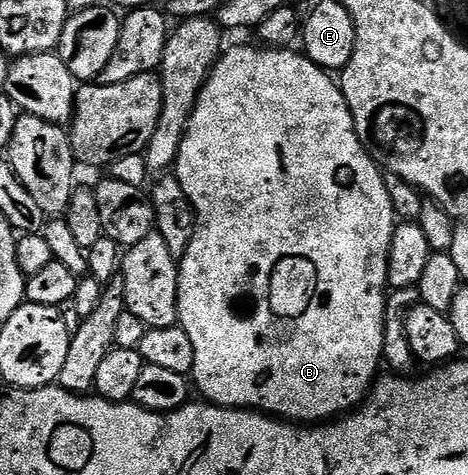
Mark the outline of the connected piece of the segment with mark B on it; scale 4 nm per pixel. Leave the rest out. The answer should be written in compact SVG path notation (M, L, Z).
M260 45L257 46L233 46L230 50L228 47L221 57L217 59L216 64L213 65L213 71L209 73L209 79L205 81L205 87L201 90L201 95L195 104L193 114L189 118L189 127L185 130L181 147L177 153L175 176L179 180L179 184L183 184L183 192L187 192L187 200L191 200L193 210L197 214L197 233L193 235L185 255L179 259L181 275L179 276L180 316L178 321L180 328L185 330L188 338L191 339L191 345L195 347L196 364L193 366L191 378L195 383L196 389L197 386L201 389L201 394L205 397L202 399L206 403L222 408L260 412L290 424L325 424L338 416L345 416L356 410L365 401L370 391L372 391L375 379L378 377L377 369L382 369L385 356L385 328L387 325L387 319L385 319L385 290L388 291L390 289L389 253L391 252L393 233L397 231L399 219L393 210L391 196L387 192L383 171L373 161L369 151L366 150L359 140L359 136L355 132L355 120L351 116L351 108L347 108L347 100L343 96L340 85L335 81L334 75L330 71L316 66L311 59L305 57L304 53L298 52L296 49L275 50L272 48L262 48Z

